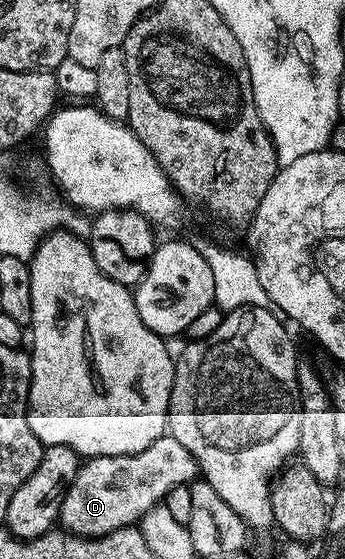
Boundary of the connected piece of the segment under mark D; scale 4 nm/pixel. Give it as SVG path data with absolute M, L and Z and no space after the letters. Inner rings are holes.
M165 434L149 448L126 456L87 459L67 488L60 505L59 525L84 538L97 538L112 531L127 529L144 517L146 511L161 503L172 486L194 482L199 466L190 452L173 436Z

